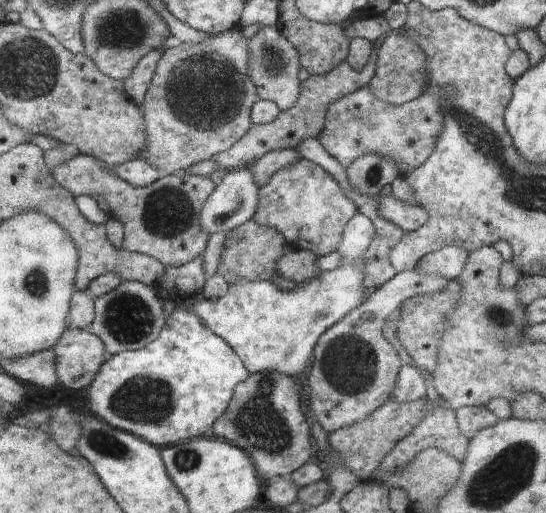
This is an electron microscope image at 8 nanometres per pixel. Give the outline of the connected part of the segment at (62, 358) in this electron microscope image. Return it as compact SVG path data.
M69 328L53 351L57 356L58 381L72 390L94 384L95 377L108 359L103 340L91 334L90 330Z

